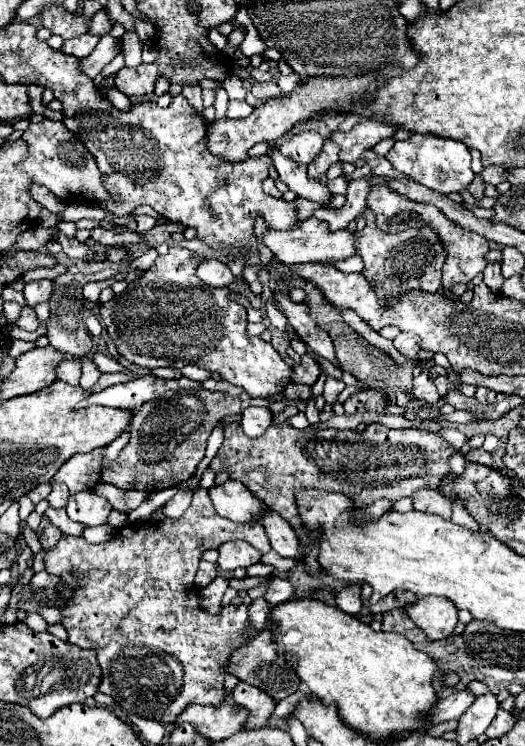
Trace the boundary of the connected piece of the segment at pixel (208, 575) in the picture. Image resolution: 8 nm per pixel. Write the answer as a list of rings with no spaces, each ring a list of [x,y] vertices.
[[[201,559],[199,571],[197,571],[197,575],[195,575],[195,585],[197,585],[199,589],[203,589],[203,587],[207,587],[207,585],[215,579],[215,575],[217,575],[215,565],[209,563],[209,561],[205,561],[205,559]]]

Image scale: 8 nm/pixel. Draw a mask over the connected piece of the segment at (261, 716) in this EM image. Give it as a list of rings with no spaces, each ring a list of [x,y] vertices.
[[[239,681],[237,687],[233,689],[233,697],[235,697],[237,705],[249,709],[249,719],[245,723],[247,729],[265,727],[267,719],[271,717],[275,705],[277,705],[271,695],[267,695],[265,691],[259,691],[259,687],[253,687],[243,681]]]

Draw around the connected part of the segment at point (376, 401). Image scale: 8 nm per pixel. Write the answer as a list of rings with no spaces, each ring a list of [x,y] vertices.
[[[365,389],[365,391],[359,391],[355,395],[351,395],[343,407],[345,407],[345,413],[353,413],[357,409],[367,409],[367,411],[377,411],[377,413],[383,413],[383,407],[385,407],[385,401],[387,397],[375,389]]]

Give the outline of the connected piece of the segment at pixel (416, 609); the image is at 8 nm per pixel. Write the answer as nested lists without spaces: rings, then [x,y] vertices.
[[[421,597],[401,609],[429,639],[453,635],[457,625],[457,607],[447,597]]]

